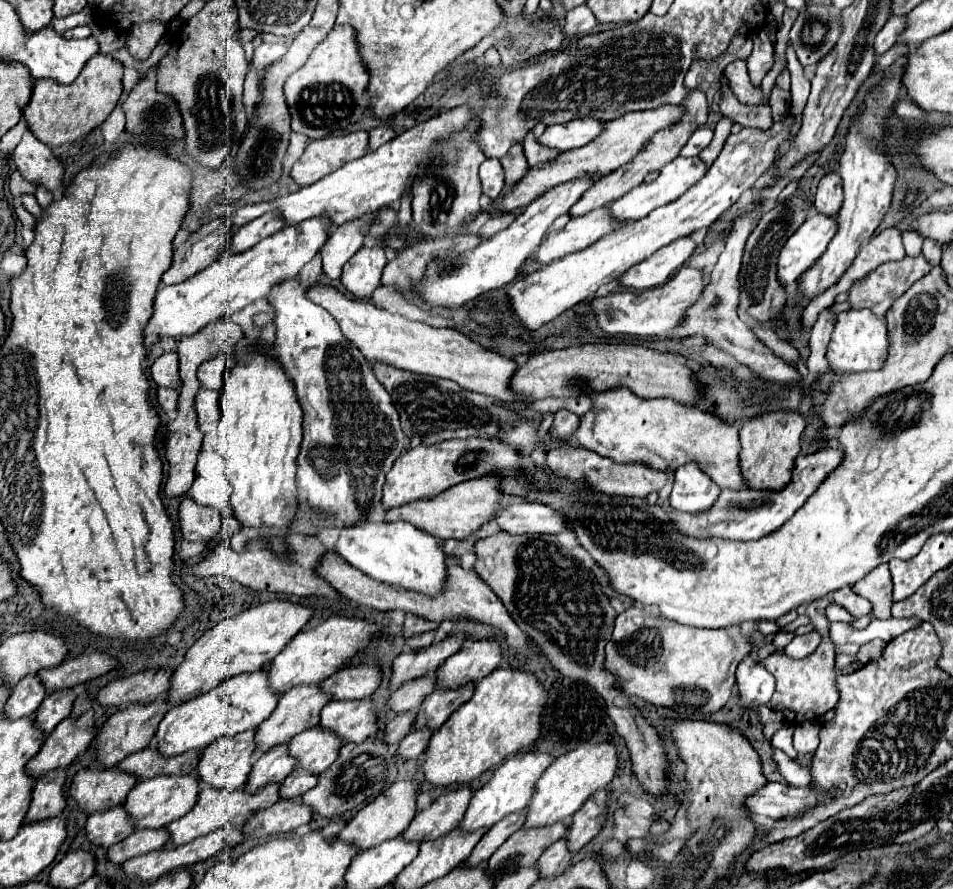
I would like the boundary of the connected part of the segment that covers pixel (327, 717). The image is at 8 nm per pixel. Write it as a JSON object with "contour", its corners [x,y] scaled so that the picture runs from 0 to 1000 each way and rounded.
{"contour":[[[375,786],[375,789],[347,789],[337,800],[337,816],[352,822],[362,836],[379,836],[385,829],[391,829],[398,820],[396,816],[396,798],[389,793],[389,786]]]}

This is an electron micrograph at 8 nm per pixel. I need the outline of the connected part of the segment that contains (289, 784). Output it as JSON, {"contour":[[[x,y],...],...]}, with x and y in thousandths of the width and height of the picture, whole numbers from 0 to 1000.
{"contour":[[[310,863],[303,874],[295,881],[295,897],[299,899],[312,899],[316,897],[320,890],[328,888],[333,883],[333,872],[318,865],[318,863]]]}

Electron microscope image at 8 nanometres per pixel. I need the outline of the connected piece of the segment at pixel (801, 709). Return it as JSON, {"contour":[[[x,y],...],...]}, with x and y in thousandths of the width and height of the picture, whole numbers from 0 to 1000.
{"contour":[[[861,672],[857,676],[843,678],[843,681],[836,683],[836,691],[849,692],[854,709],[863,713],[861,726],[859,726],[859,730],[853,737],[843,739],[843,741],[830,741],[826,737],[809,737],[809,739],[799,744],[799,748],[813,762],[813,780],[811,780],[807,793],[809,793],[809,798],[822,802],[822,807],[828,813],[832,813],[832,816],[838,816],[843,811],[851,811],[851,809],[861,807],[868,800],[872,800],[878,793],[878,789],[880,789],[878,762],[897,757],[903,750],[901,744],[895,744],[893,748],[889,748],[882,755],[876,753],[876,726],[872,723],[869,713],[870,699],[868,699],[866,691],[866,685],[870,678],[872,678],[870,672]]]}

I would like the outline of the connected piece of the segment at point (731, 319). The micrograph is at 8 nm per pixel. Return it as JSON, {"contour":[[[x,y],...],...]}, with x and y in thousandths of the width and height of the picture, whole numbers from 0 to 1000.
{"contour":[[[794,231],[788,240],[780,240],[775,246],[771,246],[771,251],[767,255],[767,262],[761,271],[761,282],[754,287],[754,294],[752,294],[750,303],[746,305],[744,321],[738,325],[736,334],[721,348],[717,361],[708,368],[708,372],[700,381],[717,384],[723,381],[723,379],[738,379],[740,388],[746,388],[754,395],[761,395],[761,397],[769,399],[775,408],[784,411],[794,422],[803,422],[803,426],[807,426],[811,431],[838,431],[841,422],[836,420],[836,415],[826,411],[820,402],[811,399],[811,395],[807,395],[801,386],[796,386],[796,381],[790,377],[788,368],[784,363],[780,363],[780,359],[773,354],[773,345],[775,345],[773,309],[775,309],[775,303],[778,303],[778,289],[780,289],[782,271],[788,264],[790,249],[792,249],[796,237],[799,237],[799,231]]]}

